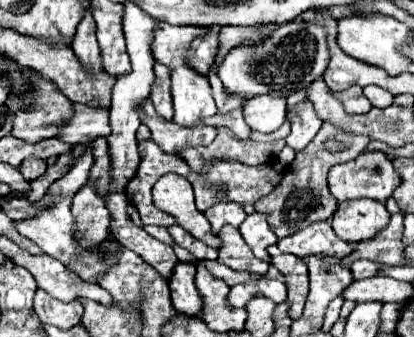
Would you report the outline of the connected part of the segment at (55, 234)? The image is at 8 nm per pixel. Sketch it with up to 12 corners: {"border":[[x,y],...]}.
{"border":[[90,145],[16,223],[20,235],[88,283],[114,265],[116,241],[86,251],[72,233],[70,199],[88,183]]}

